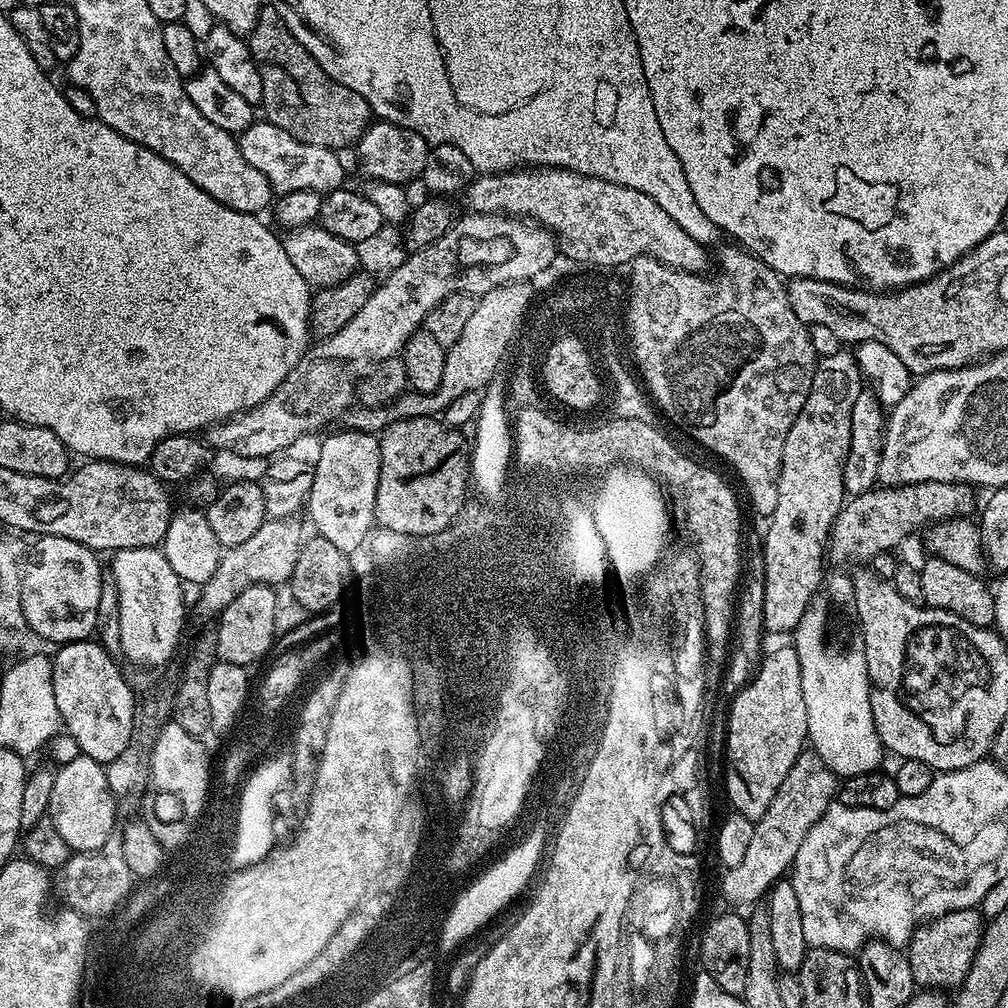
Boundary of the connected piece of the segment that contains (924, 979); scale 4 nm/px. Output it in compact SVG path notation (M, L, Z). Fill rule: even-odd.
M979 907L954 910L920 925L906 946L910 974L924 990L955 990L966 978L976 957L980 939L984 937L985 917Z

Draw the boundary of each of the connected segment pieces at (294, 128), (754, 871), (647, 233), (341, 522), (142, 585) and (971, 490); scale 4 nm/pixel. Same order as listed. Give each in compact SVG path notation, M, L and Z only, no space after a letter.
M268 6L261 7L257 22L246 39L250 54L258 66L258 74L262 74L262 98L264 99L262 111L268 115L265 116L267 123L286 130L286 134L298 138L298 142L306 142L310 146L322 146L333 150L351 149L356 141L362 138L362 134L374 120L372 107L366 102L366 98L362 98L362 94L354 94L354 90L350 90L350 86L342 86L338 82L334 82L334 78L326 75L322 66L318 66L318 62L314 62L314 58L306 50L306 46L302 46L302 42L298 42L295 31L284 25L283 18L274 9L268 8Z
M805 750L790 766L790 774L782 778L782 786L778 786L778 794L774 794L774 802L766 810L766 814L755 821L754 838L750 838L750 846L738 866L727 869L720 880L720 892L729 900L729 905L752 904L755 900L763 901L769 888L791 869L796 861L798 846L806 838L818 818L838 796L838 777L824 765L822 758Z
M521 166L515 170L506 172L493 172L491 174L480 174L469 183L466 189L466 197L468 196L468 204L473 213L483 214L485 212L495 212L513 218L527 218L529 221L535 222L542 228L547 228L553 236L556 237L556 242L561 253L564 252L572 260L577 260L580 264L593 264L596 268L616 268L619 264L624 266L631 265L632 261L637 256L652 256L658 262L662 262L671 268L680 268L683 272L694 272L697 274L704 274L709 271L708 269L708 252L709 249L705 245L698 243L682 227L678 222L674 222L673 218L667 214L666 210L662 210L658 203L654 202L650 194L644 194L640 190L634 190L628 186L616 185L614 182L599 180L598 178L583 176L577 172L571 172L565 168L546 168L543 166Z
M339 430L328 436L320 444L320 457L316 460L316 468L312 472L312 489L308 495L306 513L312 519L315 531L326 542L334 542L338 550L355 554L369 539L374 528L376 511L374 498L378 494L378 478L380 477L380 442L373 433Z
M159 547L124 548L115 553L112 559L111 579L116 581L118 590L118 606L122 618L122 634L120 635L120 652L136 666L147 666L149 669L164 664L176 652L180 644L180 635L184 632L184 592L181 578L171 569L170 562L164 557Z
M922 482L921 484L898 484L895 486L873 486L868 492L845 499L843 508L838 513L828 538L827 559L836 564L848 564L852 559L872 560L883 554L887 548L896 548L919 524L943 522L952 517L975 517L978 512L976 504L977 489L970 484L956 482Z

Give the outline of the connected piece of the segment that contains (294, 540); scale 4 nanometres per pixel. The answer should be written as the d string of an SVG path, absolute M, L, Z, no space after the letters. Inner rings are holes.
M296 518L286 520L265 519L262 526L246 542L233 548L221 551L220 560L217 562L213 576L199 589L200 597L196 600L196 612L202 619L208 620L219 617L220 613L246 590L255 584L283 585L291 581L294 562L300 553L302 535L300 524Z

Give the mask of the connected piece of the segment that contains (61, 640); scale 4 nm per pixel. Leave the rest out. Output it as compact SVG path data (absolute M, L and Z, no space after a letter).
M42 536L31 541L26 558L26 566L22 574L22 614L26 614L29 633L34 637L41 636L44 640L49 640L52 646L69 644L75 640L89 639L96 631L96 619L98 618L98 598L102 598L102 582L106 579L105 573L100 573L101 557L92 549L82 546L78 542L70 542L70 538L58 538L57 536Z

